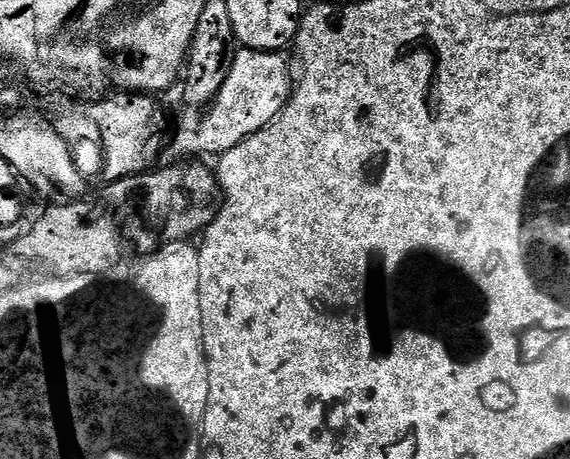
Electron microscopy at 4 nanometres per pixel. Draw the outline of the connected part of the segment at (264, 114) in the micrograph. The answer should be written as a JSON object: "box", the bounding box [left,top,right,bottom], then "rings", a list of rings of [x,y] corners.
{"box":[164,47,292,161],"rings":[[[239,47],[230,64],[228,78],[216,94],[210,107],[201,113],[199,120],[186,124],[174,132],[170,145],[165,145],[164,156],[170,160],[189,161],[198,158],[203,152],[206,156],[217,158],[228,150],[244,142],[252,134],[264,130],[284,110],[290,101],[292,76],[285,51],[258,52],[256,49]]]}

